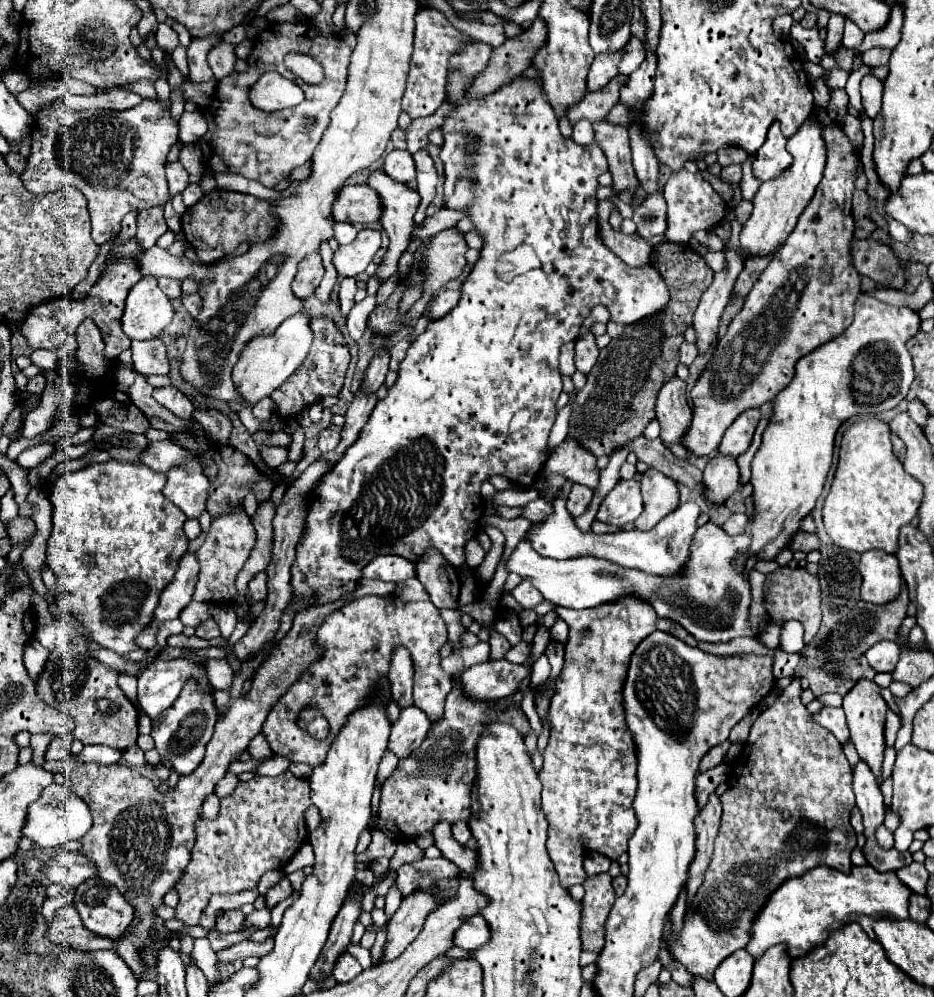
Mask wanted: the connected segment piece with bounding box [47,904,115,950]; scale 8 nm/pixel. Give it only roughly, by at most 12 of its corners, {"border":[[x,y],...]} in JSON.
{"border":[[73,904],[47,928],[47,940],[77,950],[113,950],[89,932]]}

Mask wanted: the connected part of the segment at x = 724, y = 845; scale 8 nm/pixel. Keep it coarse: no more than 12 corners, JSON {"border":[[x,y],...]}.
{"border":[[801,678],[751,726],[705,880],[663,944],[691,974],[769,896],[851,872],[855,794]]}

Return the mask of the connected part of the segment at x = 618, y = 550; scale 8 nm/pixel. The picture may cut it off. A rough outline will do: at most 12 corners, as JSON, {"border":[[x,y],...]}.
{"border":[[679,504],[655,528],[583,534],[565,508],[525,537],[545,558],[597,556],[683,576],[701,514]]}

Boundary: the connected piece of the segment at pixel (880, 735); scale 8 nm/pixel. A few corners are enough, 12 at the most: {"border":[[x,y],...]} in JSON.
{"border":[[873,680],[843,698],[851,740],[883,782],[887,702]]}

